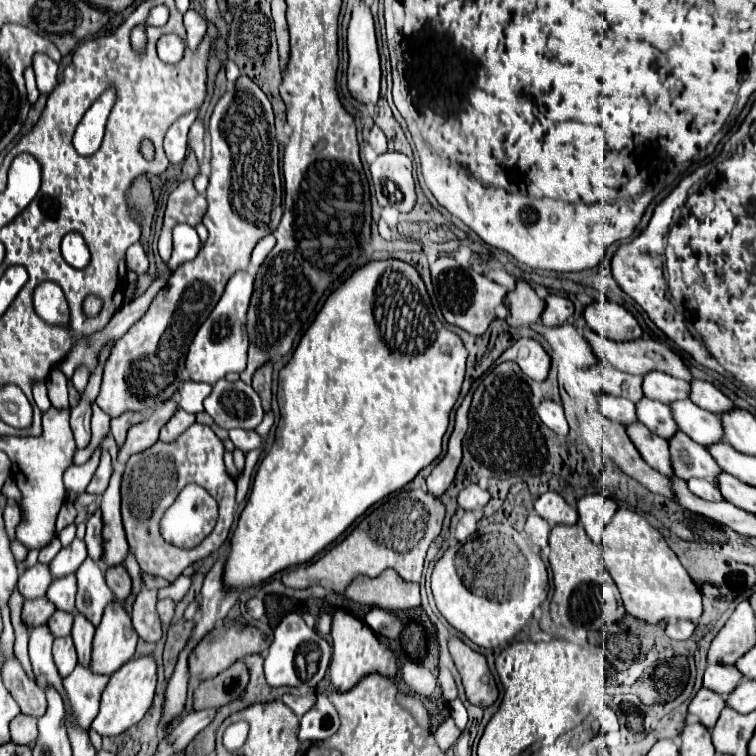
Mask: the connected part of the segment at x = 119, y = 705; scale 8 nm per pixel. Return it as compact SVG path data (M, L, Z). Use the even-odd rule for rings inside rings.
M152 654L126 662L118 672L114 672L110 676L110 682L106 684L106 688L102 692L100 712L94 718L92 728L100 736L118 736L118 734L126 732L130 726L138 724L144 718L144 714L148 712L148 708L152 706L154 688L156 688L156 660L152 658Z

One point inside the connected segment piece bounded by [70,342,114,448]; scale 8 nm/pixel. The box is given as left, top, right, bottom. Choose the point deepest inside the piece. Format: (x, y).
(80, 416)

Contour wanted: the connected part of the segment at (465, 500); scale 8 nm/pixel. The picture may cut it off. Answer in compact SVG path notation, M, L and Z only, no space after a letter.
M470 484L468 488L464 488L464 490L458 494L458 506L464 508L464 510L482 508L482 506L488 504L488 500L490 500L488 490L482 490L478 484Z

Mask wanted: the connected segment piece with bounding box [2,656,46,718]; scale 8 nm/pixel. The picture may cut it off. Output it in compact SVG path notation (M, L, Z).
M4 658L2 664L2 680L12 698L18 702L20 710L24 714L40 718L46 712L46 696L44 690L40 690L22 670L20 662L12 658Z

